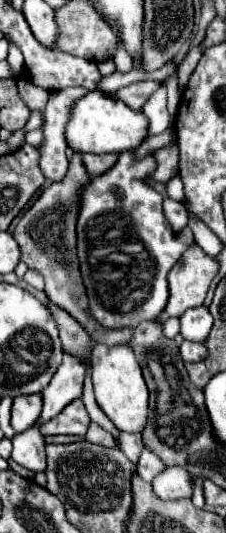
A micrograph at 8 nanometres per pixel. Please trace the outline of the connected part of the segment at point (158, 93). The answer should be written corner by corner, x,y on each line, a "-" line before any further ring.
160,83
160,87
150,95
150,99
146,101
146,105
142,107
142,113
148,119
148,137
160,135
168,123
168,111
166,111
166,85

